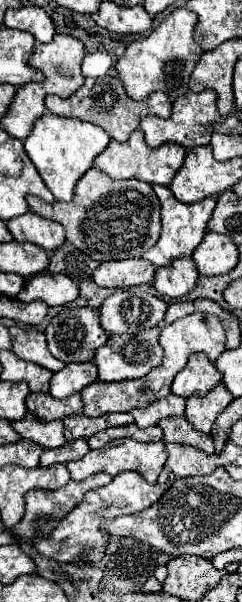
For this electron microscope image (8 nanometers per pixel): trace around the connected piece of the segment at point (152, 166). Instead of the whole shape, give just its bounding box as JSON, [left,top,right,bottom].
[95,129,187,185]

